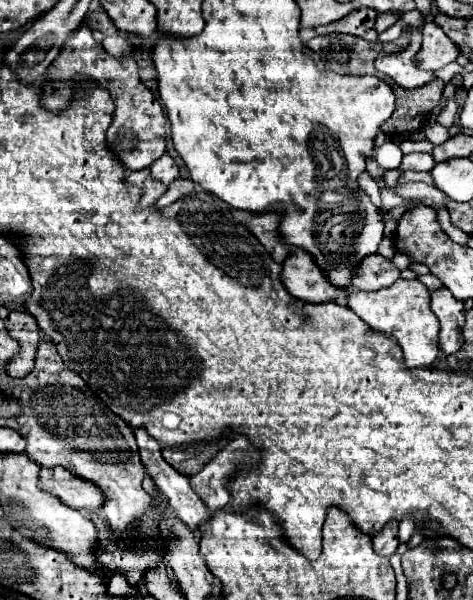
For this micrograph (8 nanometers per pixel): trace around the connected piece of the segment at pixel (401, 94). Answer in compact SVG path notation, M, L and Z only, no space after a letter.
M389 76L383 78L397 92L397 106L393 116L383 124L385 134L405 134L419 132L429 120L433 108L441 100L445 82L429 82L417 90L403 90Z

